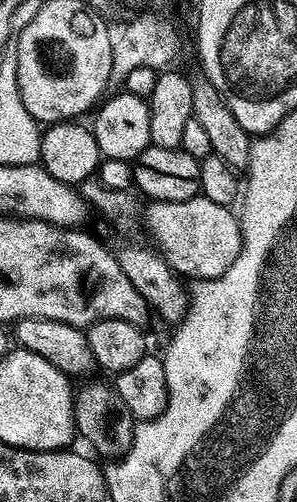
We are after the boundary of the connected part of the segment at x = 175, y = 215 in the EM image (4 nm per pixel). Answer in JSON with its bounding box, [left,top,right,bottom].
[149,194,241,280]

